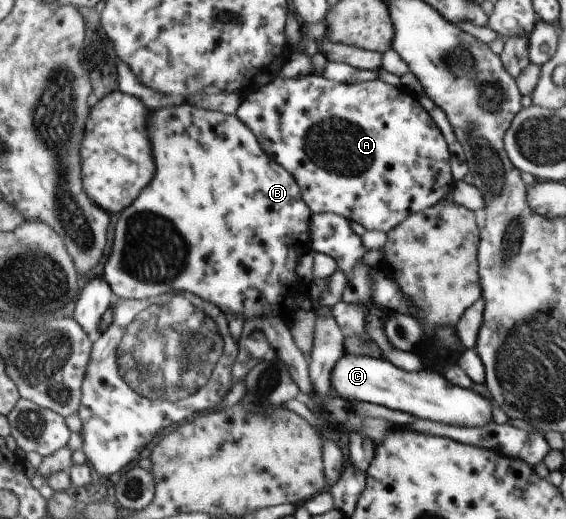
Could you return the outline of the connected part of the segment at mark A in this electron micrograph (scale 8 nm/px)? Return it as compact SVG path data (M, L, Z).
M315 74L290 80L277 77L270 84L264 85L247 95L237 108L236 116L255 134L257 141L261 144L261 149L264 149L264 152L270 158L273 158L273 161L282 165L296 179L303 201L309 206L313 214L333 212L346 217L349 221L361 223L367 230L381 230L387 234L406 217L430 208L441 201L451 191L455 183L450 168L451 154L448 143L431 116L423 109L416 96L411 92L379 79L349 85L340 84L328 80L325 76L316 76Z

